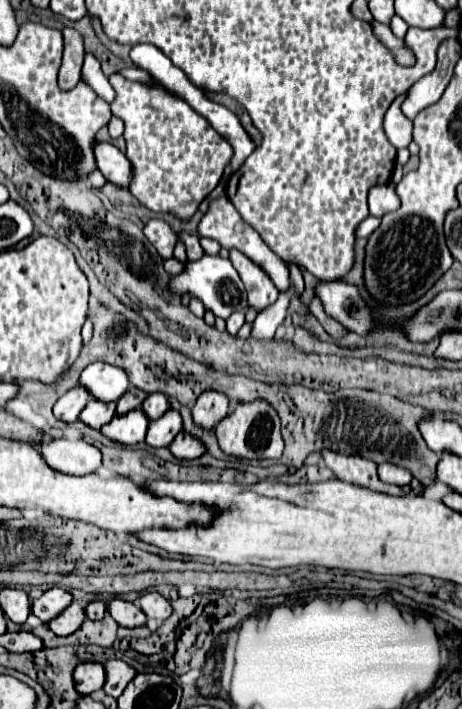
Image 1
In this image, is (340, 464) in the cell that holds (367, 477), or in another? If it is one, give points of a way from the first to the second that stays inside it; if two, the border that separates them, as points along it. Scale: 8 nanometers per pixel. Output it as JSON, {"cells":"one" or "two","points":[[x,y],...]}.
{"cells":"one","points":[[352,478]]}

